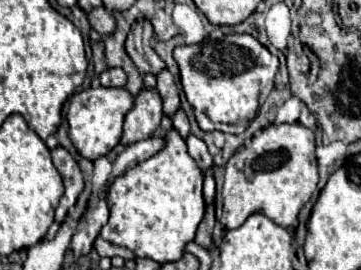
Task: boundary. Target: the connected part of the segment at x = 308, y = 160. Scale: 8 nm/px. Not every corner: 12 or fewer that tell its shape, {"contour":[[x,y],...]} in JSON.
{"contour":[[269,125],[227,161],[225,229],[297,225],[317,189],[315,133]]}

